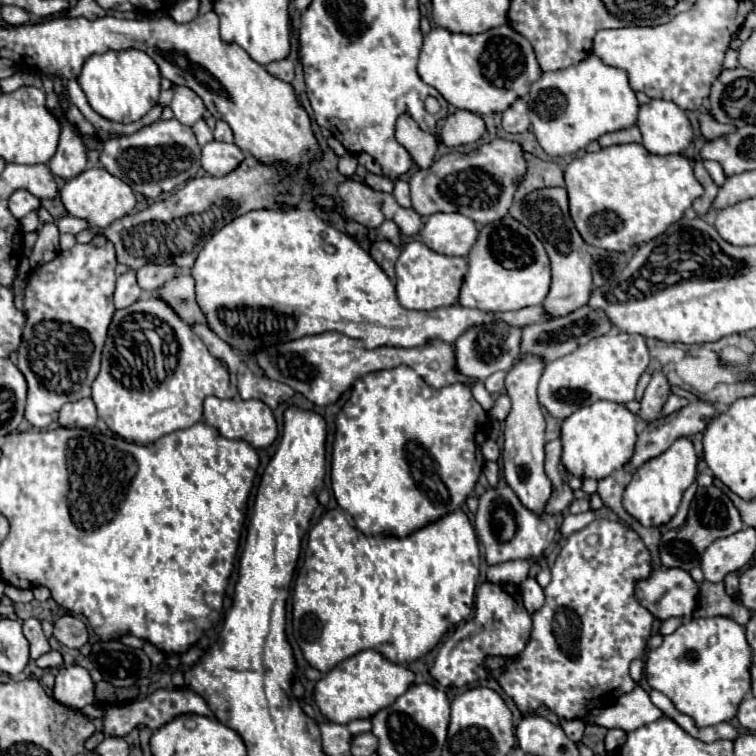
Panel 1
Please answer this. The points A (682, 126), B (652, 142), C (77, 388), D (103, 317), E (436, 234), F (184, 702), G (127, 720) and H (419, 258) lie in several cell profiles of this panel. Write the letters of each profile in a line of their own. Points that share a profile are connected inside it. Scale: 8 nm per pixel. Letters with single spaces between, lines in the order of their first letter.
A B
C D
E
F G
H

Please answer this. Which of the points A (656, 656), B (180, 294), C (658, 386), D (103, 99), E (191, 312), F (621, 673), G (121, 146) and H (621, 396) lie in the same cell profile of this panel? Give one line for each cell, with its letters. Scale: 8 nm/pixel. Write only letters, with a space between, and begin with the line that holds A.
A
B E
C
D
F
G
H

